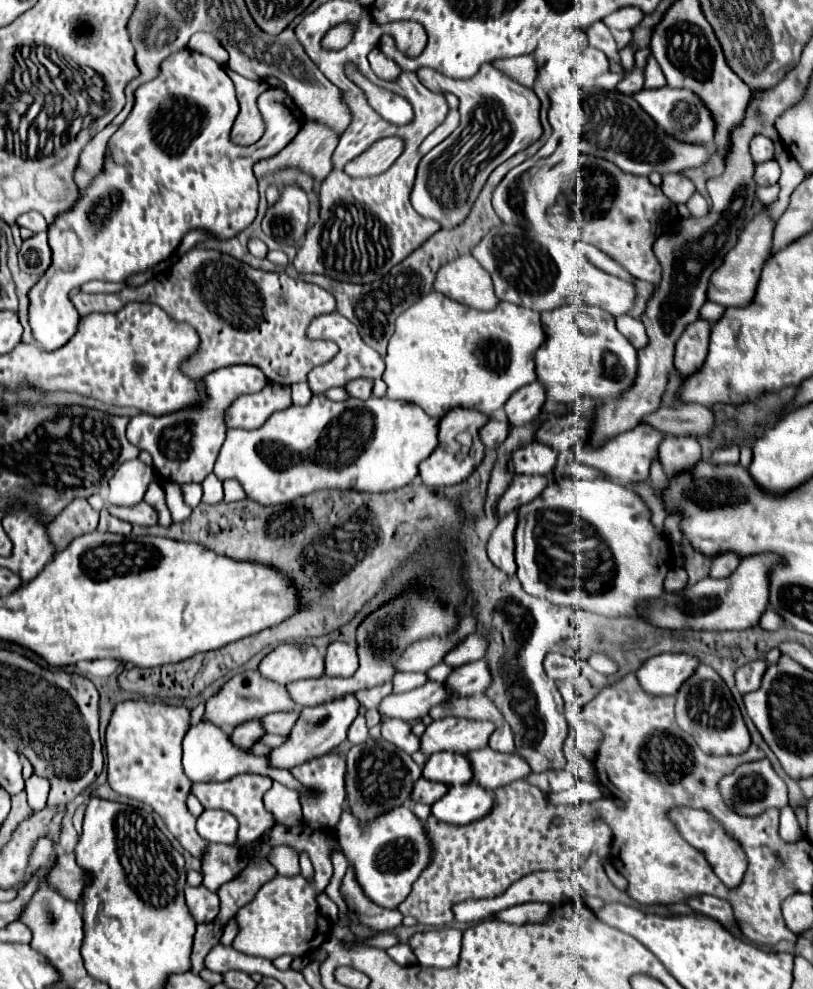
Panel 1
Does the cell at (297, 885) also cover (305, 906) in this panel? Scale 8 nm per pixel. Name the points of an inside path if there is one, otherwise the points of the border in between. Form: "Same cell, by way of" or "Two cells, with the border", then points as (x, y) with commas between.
Same cell, by way of (299, 900)

